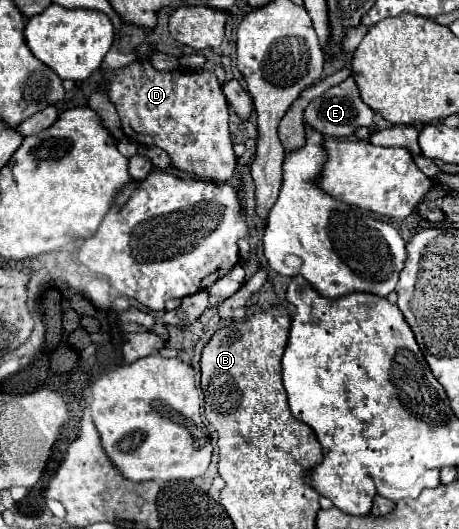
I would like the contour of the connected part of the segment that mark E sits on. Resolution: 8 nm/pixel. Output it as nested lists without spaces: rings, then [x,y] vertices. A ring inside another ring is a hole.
[[[348,77],[344,83],[328,89],[318,99],[312,99],[308,107],[304,109],[304,125],[312,127],[314,131],[320,131],[324,137],[348,137],[354,133],[356,127],[372,125],[374,111],[360,99],[358,87],[352,77]]]

